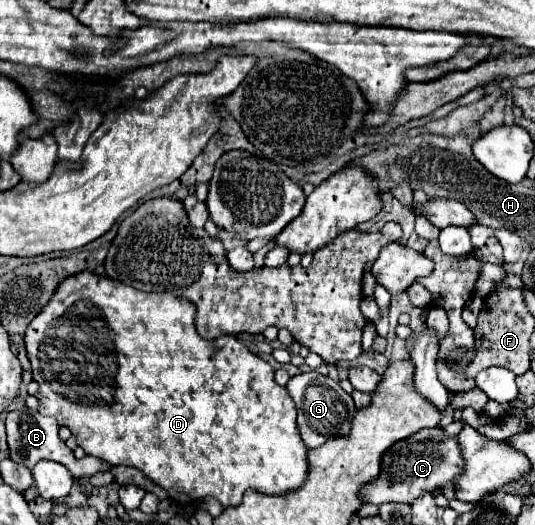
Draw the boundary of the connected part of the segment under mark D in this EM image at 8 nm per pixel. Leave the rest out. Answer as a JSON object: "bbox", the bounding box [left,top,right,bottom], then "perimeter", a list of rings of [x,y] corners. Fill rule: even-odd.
{"bbox":[24,271,308,507],"perimeter":[[[82,271],[74,277],[68,277],[60,285],[60,291],[56,291],[52,303],[48,303],[48,307],[44,307],[44,311],[40,311],[40,315],[36,315],[36,319],[28,325],[24,341],[28,359],[32,363],[34,379],[40,385],[40,391],[36,395],[40,401],[38,411],[42,415],[56,417],[58,425],[66,425],[76,435],[78,445],[88,455],[108,461],[110,465],[130,465],[140,469],[156,485],[164,487],[168,495],[178,503],[184,503],[184,495],[190,497],[190,501],[214,497],[220,501],[222,507],[232,507],[242,501],[242,493],[246,489],[266,495],[284,495],[300,489],[308,479],[308,447],[300,437],[296,423],[296,407],[286,387],[280,387],[274,381],[274,369],[264,359],[250,353],[234,335],[222,335],[214,340],[202,339],[194,329],[194,307],[192,303],[188,303],[188,299],[180,299],[168,293],[142,293],[108,277]]]}

